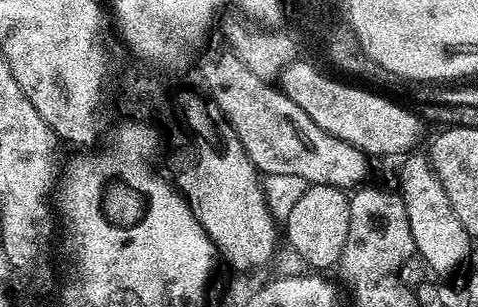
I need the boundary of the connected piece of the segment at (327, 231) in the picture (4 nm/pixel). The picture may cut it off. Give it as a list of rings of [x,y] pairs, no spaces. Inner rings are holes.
[[[311,185],[292,206],[284,218],[284,236],[297,254],[314,270],[326,270],[341,261],[344,244],[347,242],[351,204],[349,195],[341,188],[330,185]]]

